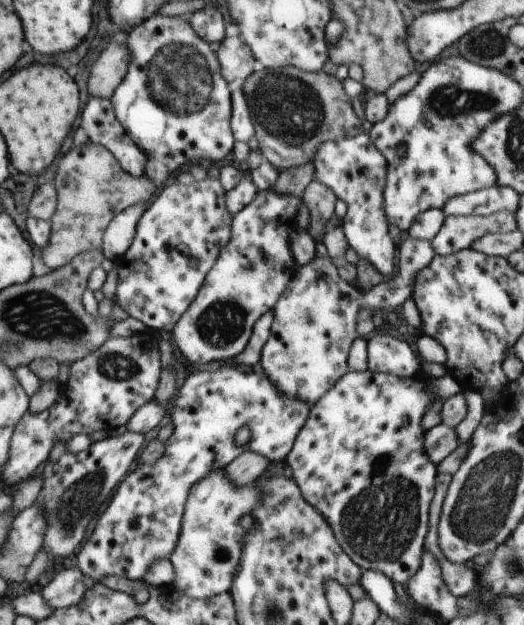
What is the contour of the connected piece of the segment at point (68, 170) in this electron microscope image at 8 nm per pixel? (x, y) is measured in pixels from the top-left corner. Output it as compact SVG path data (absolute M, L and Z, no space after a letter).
M99 144L71 148L63 154L51 182L56 190L56 207L51 218L52 238L41 249L42 260L51 271L64 267L82 252L101 250L103 234L111 217L129 206L151 202L158 191L156 184L144 174L129 176L112 152Z

